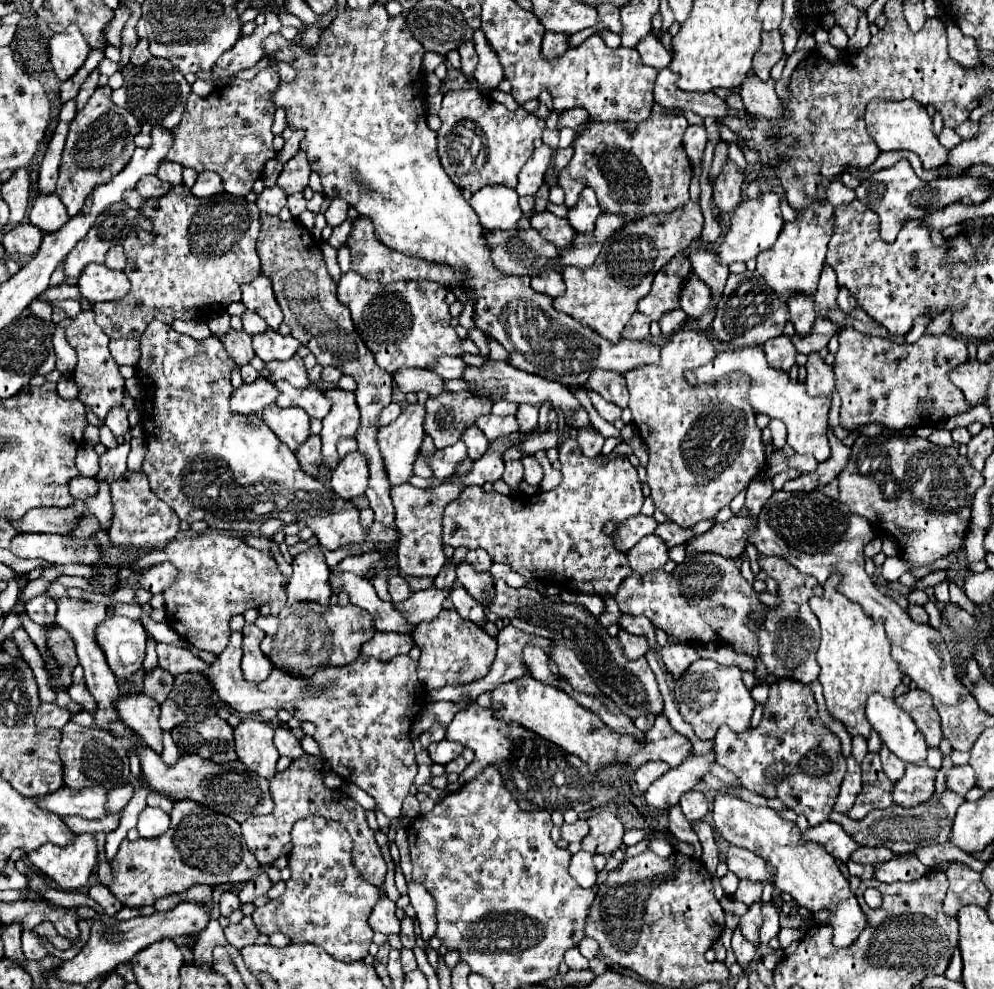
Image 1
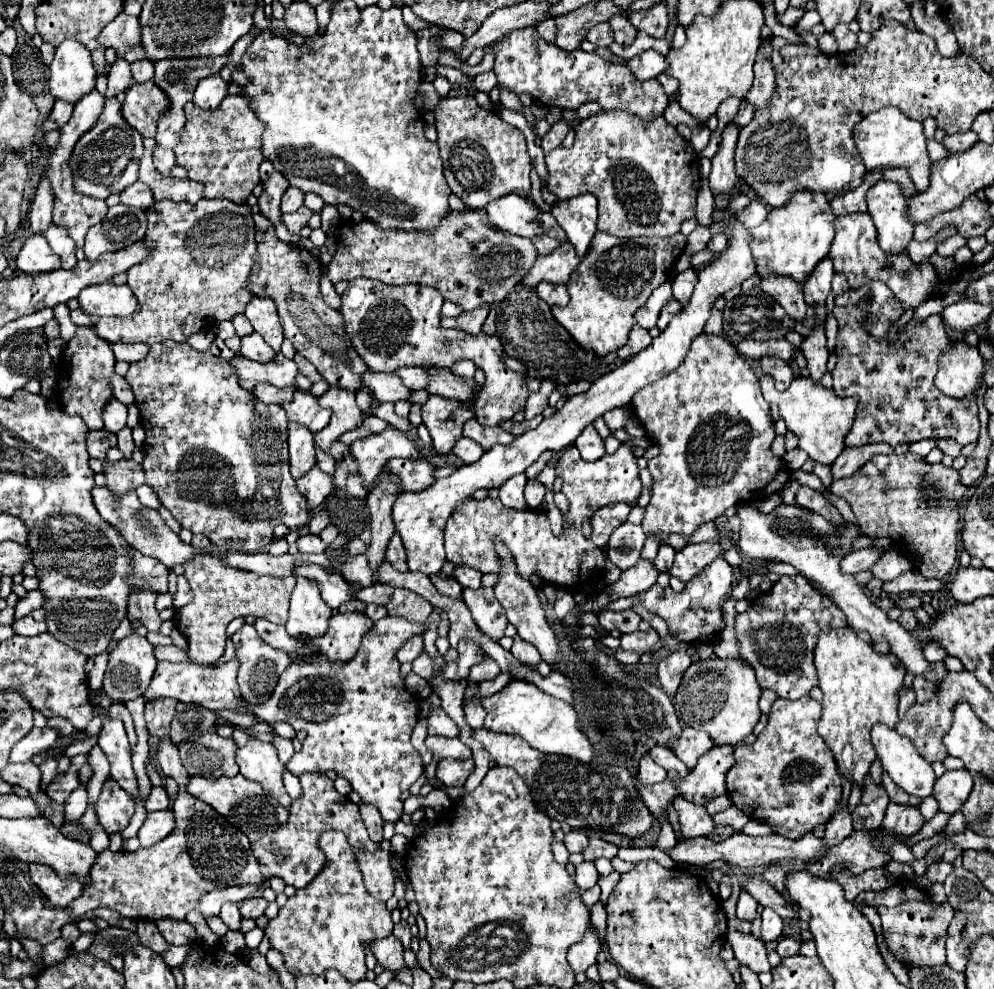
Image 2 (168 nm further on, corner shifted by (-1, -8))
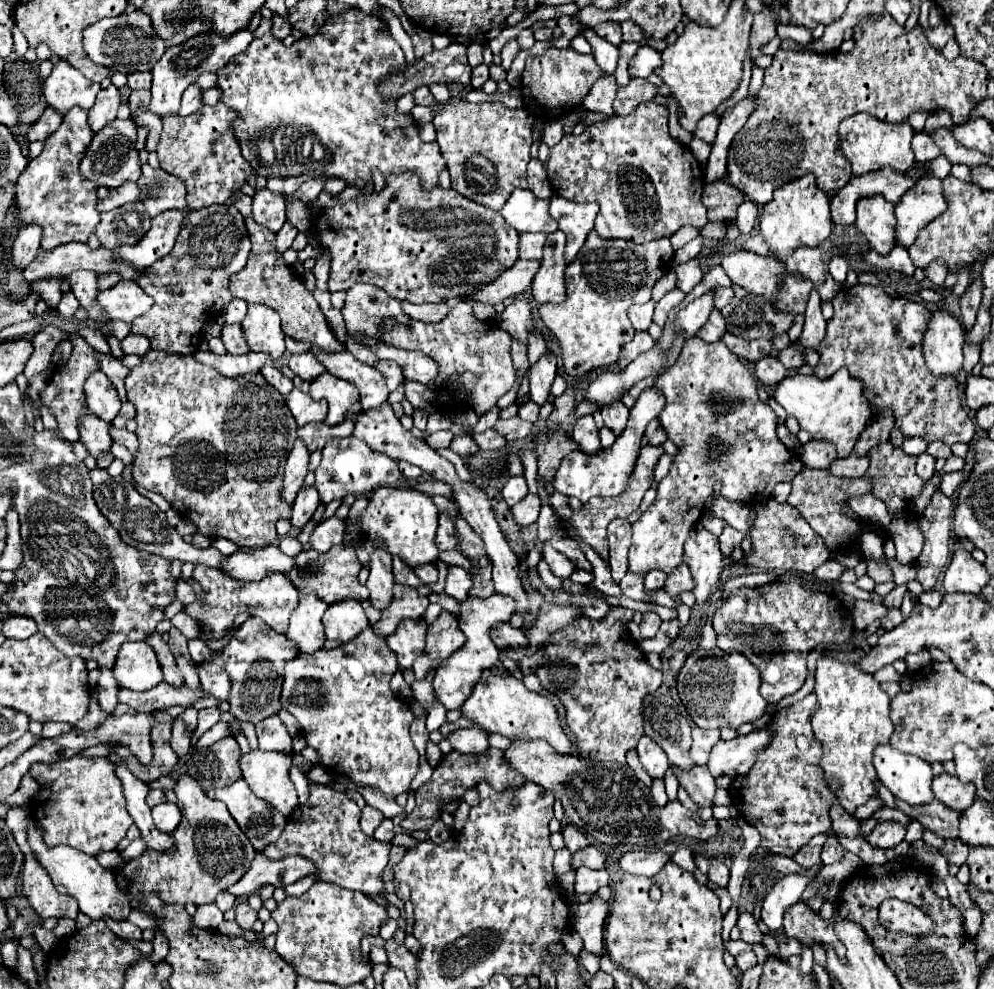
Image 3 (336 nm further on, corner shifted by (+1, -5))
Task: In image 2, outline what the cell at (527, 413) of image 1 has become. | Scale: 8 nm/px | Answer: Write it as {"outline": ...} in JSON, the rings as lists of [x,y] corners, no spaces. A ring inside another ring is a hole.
{"outline":[[[544,379],[540,391],[528,397],[528,403],[526,403],[526,407],[524,407],[526,421],[532,421],[536,415],[540,415],[540,413],[544,411],[544,407],[548,405],[548,397],[550,397],[550,393],[554,391],[554,387],[556,387],[556,383],[554,383],[552,379]]]}

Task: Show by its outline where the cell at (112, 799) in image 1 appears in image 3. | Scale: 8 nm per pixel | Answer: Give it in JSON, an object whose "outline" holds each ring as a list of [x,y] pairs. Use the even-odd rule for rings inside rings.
{"outline":[[[72,756],[58,764],[32,764],[30,776],[42,786],[36,796],[42,806],[32,806],[30,814],[42,828],[48,846],[66,844],[84,854],[96,856],[106,850],[116,850],[118,842],[132,826],[132,818],[122,796],[122,782],[108,758]]]}

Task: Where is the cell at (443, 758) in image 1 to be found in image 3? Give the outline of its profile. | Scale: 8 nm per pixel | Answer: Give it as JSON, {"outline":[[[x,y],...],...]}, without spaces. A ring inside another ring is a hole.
{"outline":[[[478,726],[456,730],[448,736],[448,740],[454,750],[464,752],[464,754],[480,754],[480,752],[486,752],[486,748],[490,748],[488,732]]]}

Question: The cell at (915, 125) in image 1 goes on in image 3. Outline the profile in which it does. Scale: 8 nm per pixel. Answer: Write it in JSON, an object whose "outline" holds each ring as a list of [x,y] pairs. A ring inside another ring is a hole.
{"outline":[[[864,112],[844,118],[838,128],[840,150],[846,156],[846,160],[852,164],[852,176],[862,176],[864,172],[876,172],[878,168],[886,168],[886,166],[898,172],[906,172],[908,168],[912,168],[914,164],[914,152],[910,148],[912,136],[914,130],[910,128],[908,122],[888,124]]]}

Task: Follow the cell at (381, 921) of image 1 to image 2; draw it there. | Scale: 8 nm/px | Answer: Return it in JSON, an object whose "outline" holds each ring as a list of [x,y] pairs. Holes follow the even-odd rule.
{"outline":[[[388,935],[384,939],[374,939],[370,943],[370,949],[372,953],[376,955],[378,963],[384,967],[384,969],[392,969],[392,971],[398,971],[404,967],[404,959],[402,959],[402,953],[404,953],[404,947],[400,943],[398,937],[394,935]]]}

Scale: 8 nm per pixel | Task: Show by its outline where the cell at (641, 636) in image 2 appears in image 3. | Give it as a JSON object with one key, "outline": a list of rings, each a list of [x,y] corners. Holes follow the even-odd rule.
{"outline":[[[644,612],[644,618],[642,618],[642,624],[640,624],[640,632],[642,632],[642,638],[652,638],[658,628],[660,628],[662,620],[656,612]]]}

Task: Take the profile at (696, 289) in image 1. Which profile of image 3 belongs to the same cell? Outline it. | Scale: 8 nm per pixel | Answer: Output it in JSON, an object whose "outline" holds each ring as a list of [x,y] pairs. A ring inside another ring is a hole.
{"outline":[[[698,258],[694,260],[688,260],[684,264],[674,264],[672,270],[676,272],[676,286],[682,290],[682,292],[692,292],[692,288],[702,280],[702,270],[700,270],[700,264],[698,264]]]}

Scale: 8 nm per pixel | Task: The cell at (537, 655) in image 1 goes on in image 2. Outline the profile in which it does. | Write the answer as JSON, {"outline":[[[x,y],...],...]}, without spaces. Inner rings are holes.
{"outline":[[[518,635],[514,637],[514,645],[512,645],[512,655],[520,661],[520,663],[526,663],[526,665],[538,665],[542,659],[540,659],[540,653],[536,651],[536,647],[532,643],[526,643],[522,641]]]}

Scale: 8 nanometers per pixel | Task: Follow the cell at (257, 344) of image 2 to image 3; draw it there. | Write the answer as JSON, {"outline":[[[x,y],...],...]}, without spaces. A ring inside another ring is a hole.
{"outline":[[[224,324],[220,338],[222,338],[222,342],[230,354],[246,354],[248,352],[240,324]]]}

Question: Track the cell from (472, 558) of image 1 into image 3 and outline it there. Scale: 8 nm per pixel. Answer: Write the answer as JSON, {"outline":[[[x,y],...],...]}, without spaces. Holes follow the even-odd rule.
{"outline":[[[458,566],[448,568],[448,576],[446,576],[446,594],[448,596],[462,602],[462,600],[466,600],[470,586],[472,586],[470,574],[464,568],[458,568]]]}

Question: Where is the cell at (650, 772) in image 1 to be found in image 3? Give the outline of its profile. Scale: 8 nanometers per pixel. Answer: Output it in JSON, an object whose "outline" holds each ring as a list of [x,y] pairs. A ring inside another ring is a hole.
{"outline":[[[642,736],[638,746],[636,746],[636,752],[640,756],[640,762],[642,766],[646,768],[646,772],[650,774],[650,778],[662,778],[664,772],[668,770],[668,758],[664,754],[664,750],[648,736]]]}

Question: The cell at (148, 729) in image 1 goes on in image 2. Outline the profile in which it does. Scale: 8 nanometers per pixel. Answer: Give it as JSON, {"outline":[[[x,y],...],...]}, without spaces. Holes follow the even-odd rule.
{"outline":[[[170,737],[160,739],[156,747],[156,763],[164,775],[172,775],[180,787],[172,805],[176,827],[172,833],[152,847],[140,847],[138,851],[102,851],[90,871],[90,883],[82,895],[68,907],[74,919],[84,917],[96,907],[110,907],[128,919],[184,919],[188,911],[196,909],[198,899],[214,889],[232,885],[262,883],[260,865],[252,855],[250,841],[238,827],[228,823],[210,805],[194,799],[184,791],[188,773],[178,757],[178,747]]]}

